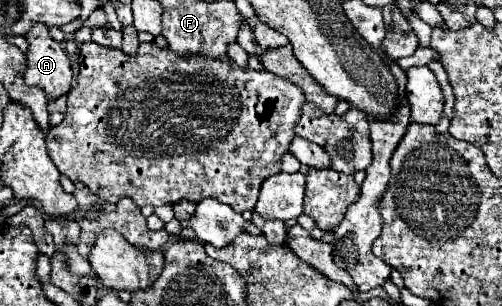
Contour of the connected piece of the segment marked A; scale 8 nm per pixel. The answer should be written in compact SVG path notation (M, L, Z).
M34 24L26 32L26 68L22 70L28 86L42 86L48 98L68 94L72 68L66 50L56 42L44 24Z

